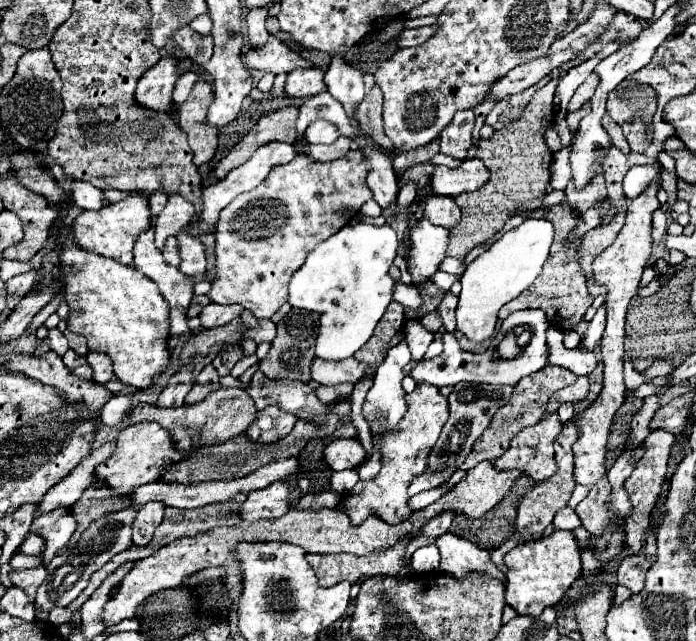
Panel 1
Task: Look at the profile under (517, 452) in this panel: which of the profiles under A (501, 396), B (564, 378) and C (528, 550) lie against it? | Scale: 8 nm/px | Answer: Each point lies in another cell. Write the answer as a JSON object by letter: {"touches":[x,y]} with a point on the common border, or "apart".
{"A":"apart","B":{"touches":[519,432]},"C":"apart"}

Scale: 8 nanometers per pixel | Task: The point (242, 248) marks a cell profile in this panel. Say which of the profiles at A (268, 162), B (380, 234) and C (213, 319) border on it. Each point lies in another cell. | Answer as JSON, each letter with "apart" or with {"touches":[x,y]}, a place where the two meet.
{"A":{"touches":[255,187]},"B":{"touches":[309,252]},"C":{"touches":[228,303]}}

